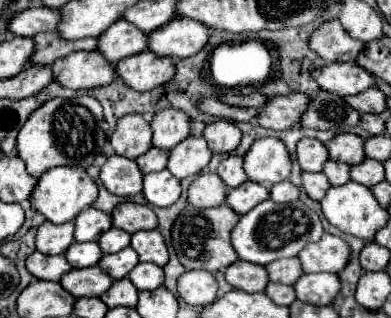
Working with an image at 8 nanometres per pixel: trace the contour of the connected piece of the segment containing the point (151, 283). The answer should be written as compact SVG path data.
M140 262L136 268L128 274L132 284L142 292L142 290L156 290L158 286L164 284L164 270L152 262Z

